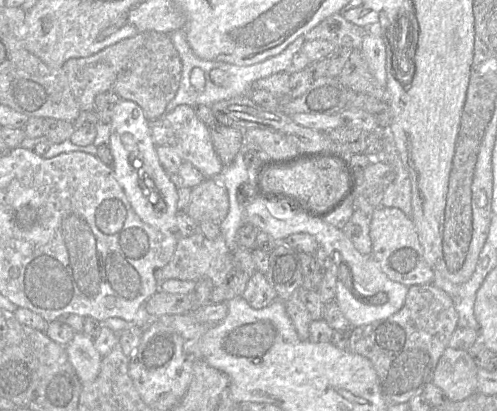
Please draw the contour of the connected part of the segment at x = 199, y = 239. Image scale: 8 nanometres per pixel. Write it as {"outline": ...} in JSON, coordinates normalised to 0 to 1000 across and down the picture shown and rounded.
{"outline":[[[396,562],[384,574],[358,579],[348,625],[334,647],[314,662],[312,674],[320,693],[338,679],[396,686],[402,679],[419,676],[431,696],[441,696],[469,650],[467,611],[461,608],[449,574],[441,572],[425,584]]]}

